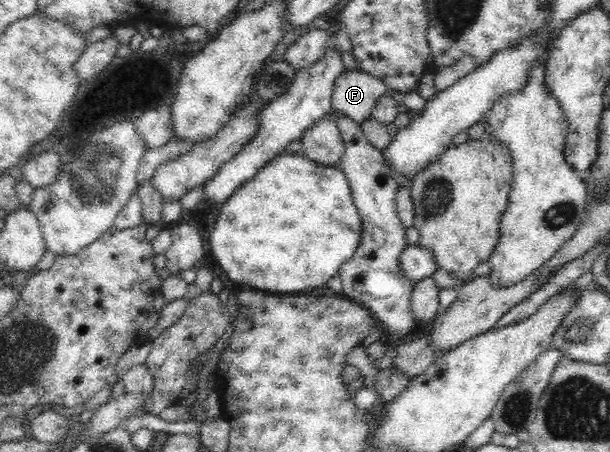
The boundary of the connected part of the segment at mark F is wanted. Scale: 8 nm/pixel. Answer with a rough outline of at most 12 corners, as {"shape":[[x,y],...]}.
{"shape":[[362,71],[336,79],[330,112],[361,125],[387,85]]}

